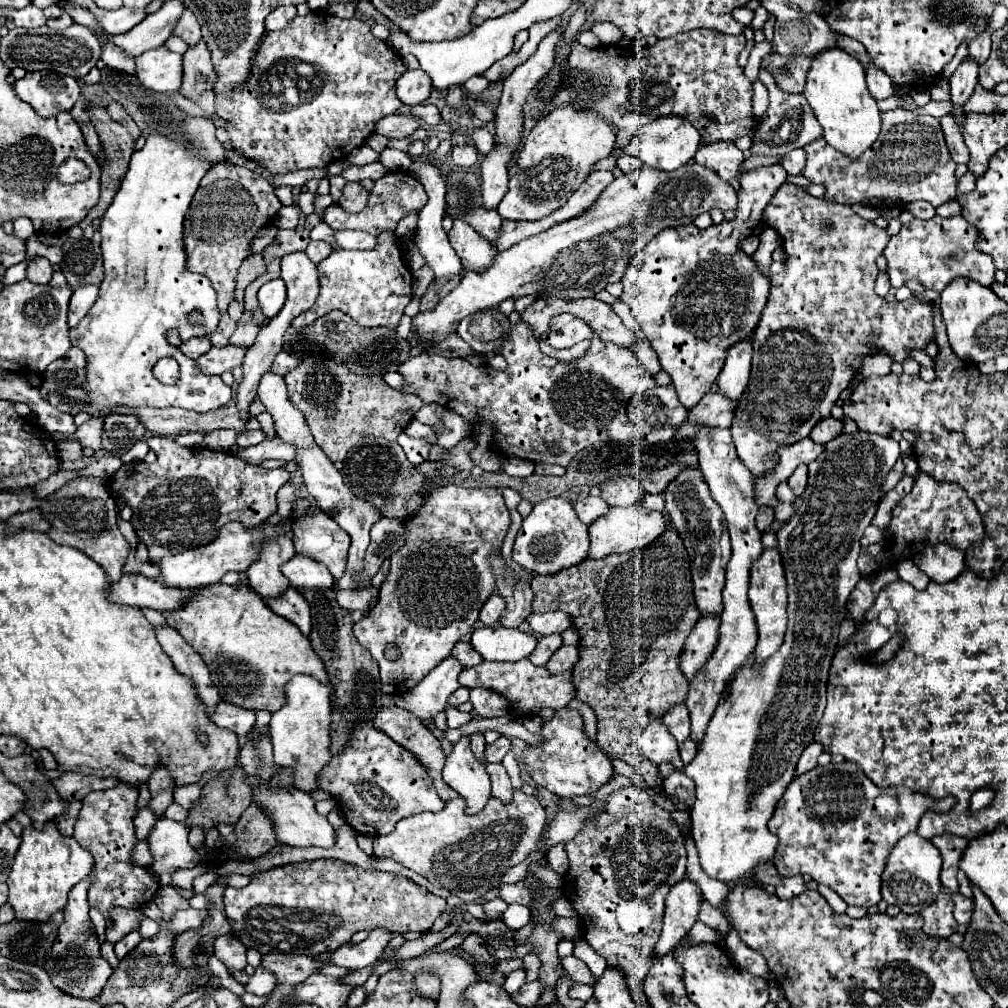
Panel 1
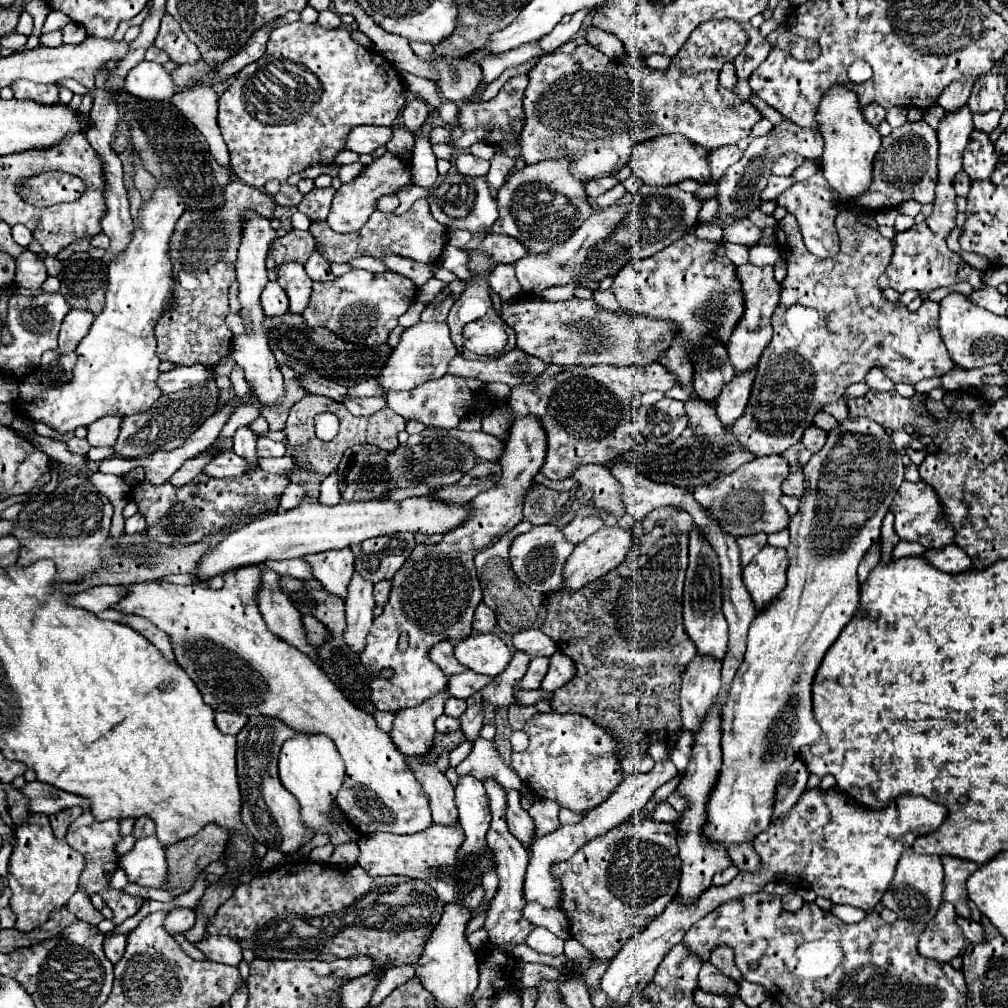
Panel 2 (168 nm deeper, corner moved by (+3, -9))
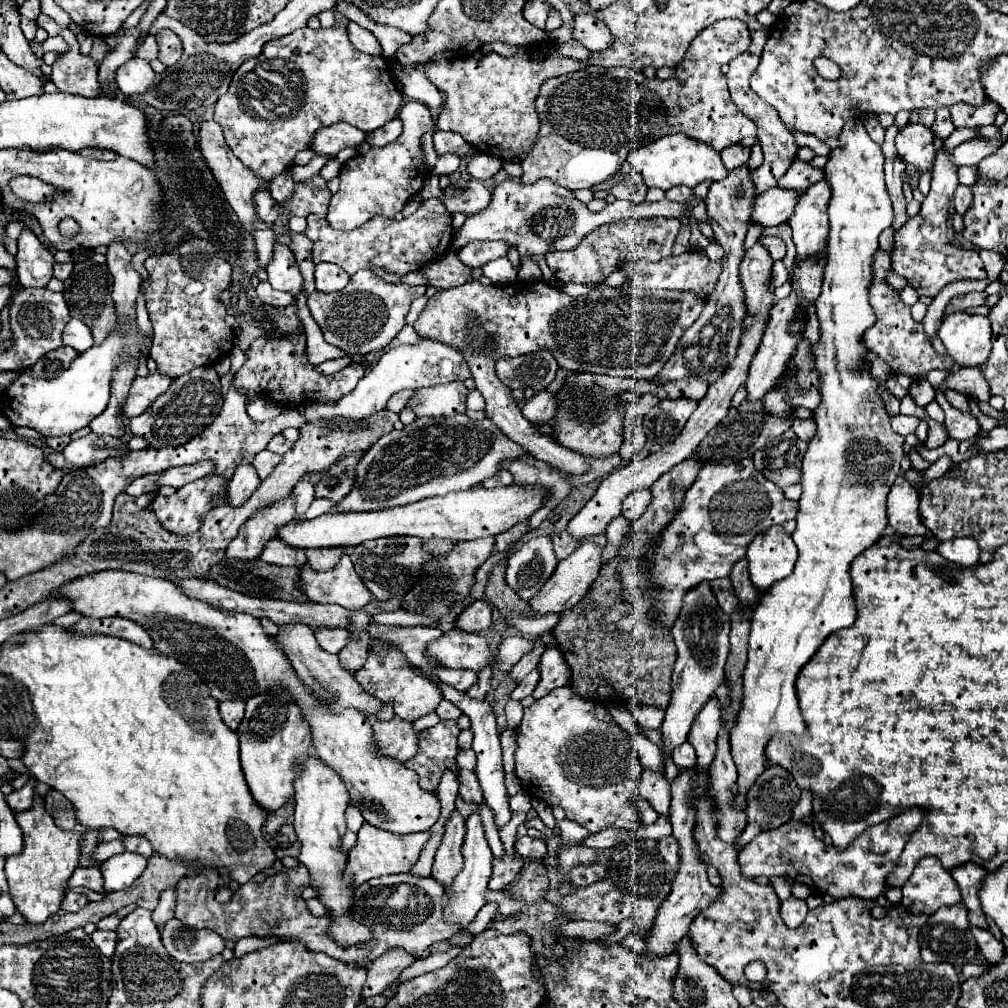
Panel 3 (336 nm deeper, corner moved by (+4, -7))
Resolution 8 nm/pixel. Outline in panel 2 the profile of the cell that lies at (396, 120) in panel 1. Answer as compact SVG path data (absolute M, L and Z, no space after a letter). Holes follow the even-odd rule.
M356 127L348 133L344 149L354 153L372 153L374 149L388 143L392 137L392 127Z

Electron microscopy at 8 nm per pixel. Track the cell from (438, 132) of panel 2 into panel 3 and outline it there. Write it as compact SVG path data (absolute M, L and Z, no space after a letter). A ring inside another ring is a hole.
M435 131L433 135L433 145L437 149L439 155L447 153L447 151L453 151L457 153L459 157L463 155L471 155L471 145L459 137L459 133L449 133L449 131Z

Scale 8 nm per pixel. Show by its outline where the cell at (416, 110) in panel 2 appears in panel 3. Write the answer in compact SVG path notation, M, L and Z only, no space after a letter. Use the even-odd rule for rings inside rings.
M407 101L399 111L399 119L403 121L403 133L397 141L381 149L371 147L369 153L357 155L343 165L339 173L341 185L331 199L327 213L327 223L333 229L357 229L375 215L395 217L395 213L403 209L405 201L423 187L423 181L429 177L429 171L421 159L421 135L435 125L431 119L431 111L419 101Z

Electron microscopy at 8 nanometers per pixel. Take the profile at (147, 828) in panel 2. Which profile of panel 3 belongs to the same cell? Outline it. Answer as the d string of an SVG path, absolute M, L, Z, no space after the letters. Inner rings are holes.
M143 835L123 837L123 843L125 843L125 849L127 849L127 851L133 851L133 853L139 853L139 855L145 855L145 857L149 857L149 855L153 853L151 843L149 843Z

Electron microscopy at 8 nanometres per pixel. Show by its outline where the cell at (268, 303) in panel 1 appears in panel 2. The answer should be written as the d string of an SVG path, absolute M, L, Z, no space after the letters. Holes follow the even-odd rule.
M270 281L264 287L264 291L262 291L262 307L264 307L264 313L270 315L270 317L288 311L288 297L286 297L284 289L276 281Z

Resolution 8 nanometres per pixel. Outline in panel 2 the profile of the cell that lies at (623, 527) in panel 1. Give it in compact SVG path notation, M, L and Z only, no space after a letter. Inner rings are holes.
M602 527L600 531L596 531L596 533L590 535L586 541L582 541L580 545L574 547L572 555L568 557L568 561L566 561L566 565L564 565L562 591L564 591L564 593L580 591L584 585L588 585L588 583L596 581L598 577L606 575L610 569L614 569L616 565L620 565L620 561L624 561L624 555L628 555L632 547L634 547L632 529Z

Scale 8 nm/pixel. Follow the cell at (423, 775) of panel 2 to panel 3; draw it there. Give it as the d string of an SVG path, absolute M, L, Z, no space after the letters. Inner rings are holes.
M453 811L445 823L445 833L443 841L435 853L435 863L433 863L433 877L449 889L453 877L459 873L461 867L461 843L465 837L465 819L459 815L459 811Z

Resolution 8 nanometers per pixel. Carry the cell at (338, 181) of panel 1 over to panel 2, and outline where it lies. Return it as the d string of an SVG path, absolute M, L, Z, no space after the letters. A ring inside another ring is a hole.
M314 187L310 193L304 195L302 203L298 205L298 211L304 213L310 221L324 221L330 213L334 193L336 193L334 187L326 187L326 189Z

